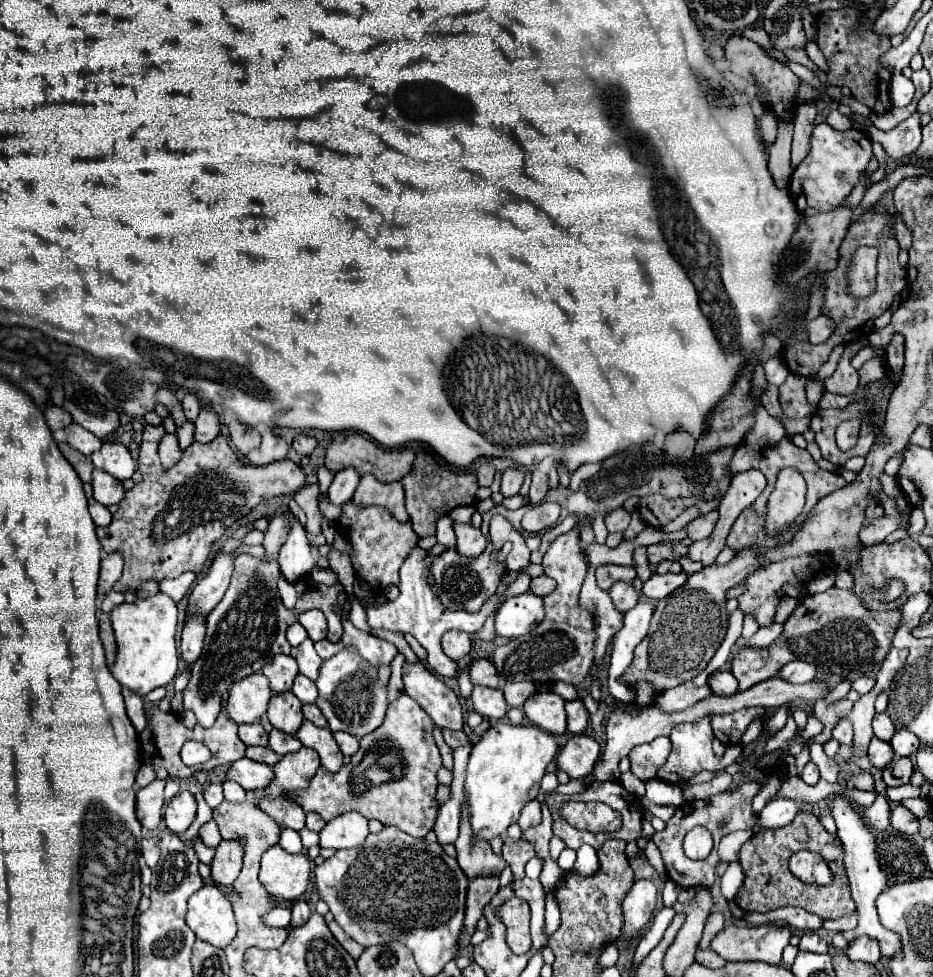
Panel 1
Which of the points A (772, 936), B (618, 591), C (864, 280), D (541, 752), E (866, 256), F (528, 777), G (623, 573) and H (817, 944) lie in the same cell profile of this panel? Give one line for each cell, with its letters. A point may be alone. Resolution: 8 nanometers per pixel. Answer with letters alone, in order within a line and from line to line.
A
B
C E
D F
G
H

